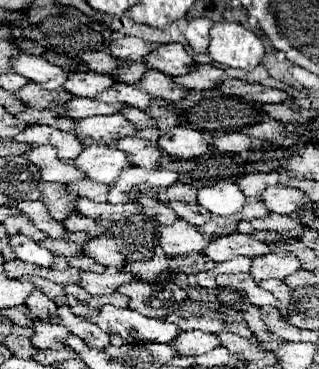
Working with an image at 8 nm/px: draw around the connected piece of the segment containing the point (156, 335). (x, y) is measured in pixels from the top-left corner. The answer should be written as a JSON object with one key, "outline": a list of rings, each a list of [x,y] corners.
{"outline":[[[103,306],[97,316],[89,318],[113,336],[113,344],[139,344],[139,342],[173,342],[183,330],[167,320],[147,318],[131,308]]]}

